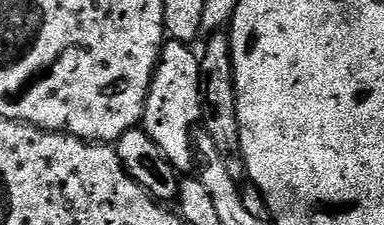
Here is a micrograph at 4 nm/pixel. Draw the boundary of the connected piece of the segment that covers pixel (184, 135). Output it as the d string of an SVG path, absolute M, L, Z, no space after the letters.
M168 40L159 56L159 66L151 80L151 87L141 122L149 139L161 147L165 159L173 163L179 174L187 175L196 168L197 154L193 134L200 128L205 112L203 104L203 66L201 57L190 44Z

